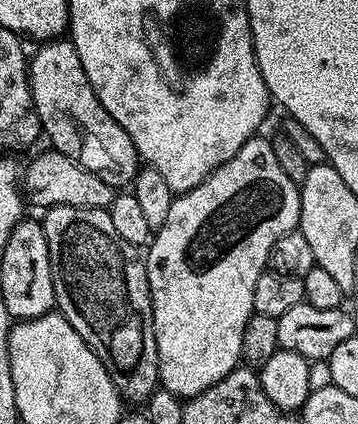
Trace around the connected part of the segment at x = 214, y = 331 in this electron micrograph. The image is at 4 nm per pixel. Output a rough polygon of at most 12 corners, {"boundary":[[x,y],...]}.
{"boundary":[[266,137],[177,194],[146,250],[160,386],[242,362],[300,188]]}

